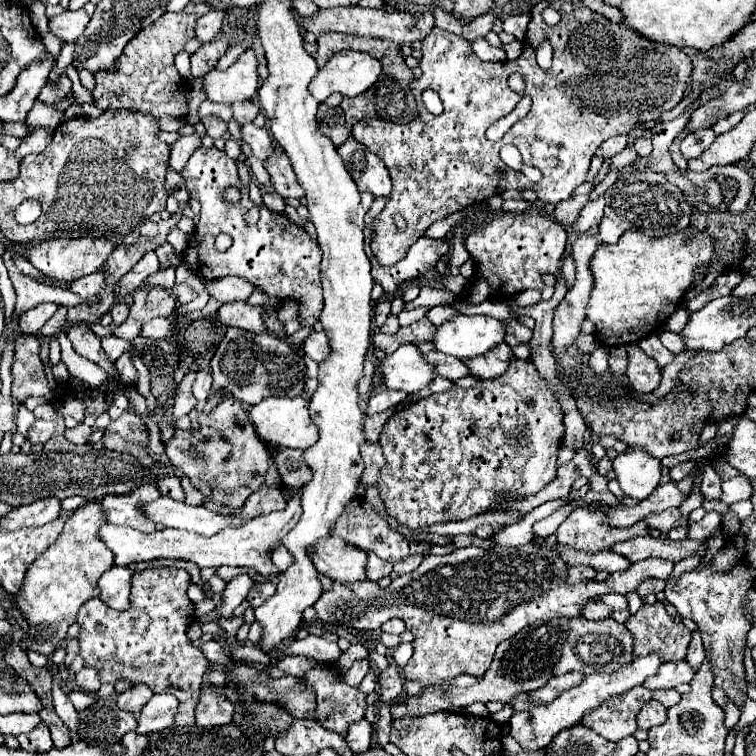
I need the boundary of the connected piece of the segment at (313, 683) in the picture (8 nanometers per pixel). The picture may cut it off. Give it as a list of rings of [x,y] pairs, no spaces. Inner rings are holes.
[[[319,663],[315,669],[311,669],[305,677],[303,677],[305,685],[313,687],[315,693],[317,693],[317,713],[315,713],[315,719],[321,721],[321,725],[325,725],[325,729],[331,729],[331,731],[337,731],[339,735],[347,735],[347,727],[349,723],[353,721],[359,721],[365,717],[365,709],[367,709],[367,703],[365,703],[365,693],[361,693],[359,689],[355,687],[349,687],[345,685],[343,681],[339,681],[339,671],[335,665],[331,663]]]

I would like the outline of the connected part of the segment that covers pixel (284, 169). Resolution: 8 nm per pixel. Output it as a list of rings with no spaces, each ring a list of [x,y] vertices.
[[[275,145],[275,155],[267,159],[265,169],[269,173],[271,179],[271,187],[275,189],[275,193],[279,193],[283,199],[295,197],[295,199],[303,199],[303,189],[297,185],[297,179],[293,177],[293,169],[289,165],[289,159],[285,157],[283,149],[279,145]]]

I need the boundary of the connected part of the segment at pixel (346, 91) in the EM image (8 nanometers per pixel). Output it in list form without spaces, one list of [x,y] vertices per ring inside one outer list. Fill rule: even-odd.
[[[339,51],[323,67],[309,85],[311,95],[321,103],[331,93],[355,97],[365,93],[381,75],[381,63],[359,51]]]

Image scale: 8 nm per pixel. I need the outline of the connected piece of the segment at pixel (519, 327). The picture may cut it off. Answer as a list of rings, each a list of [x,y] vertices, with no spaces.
[[[505,321],[503,323],[505,325],[505,343],[509,343],[511,347],[515,347],[515,345],[519,345],[519,343],[527,343],[529,339],[531,339],[531,329],[529,327],[525,327],[523,323],[519,323],[519,321]]]

